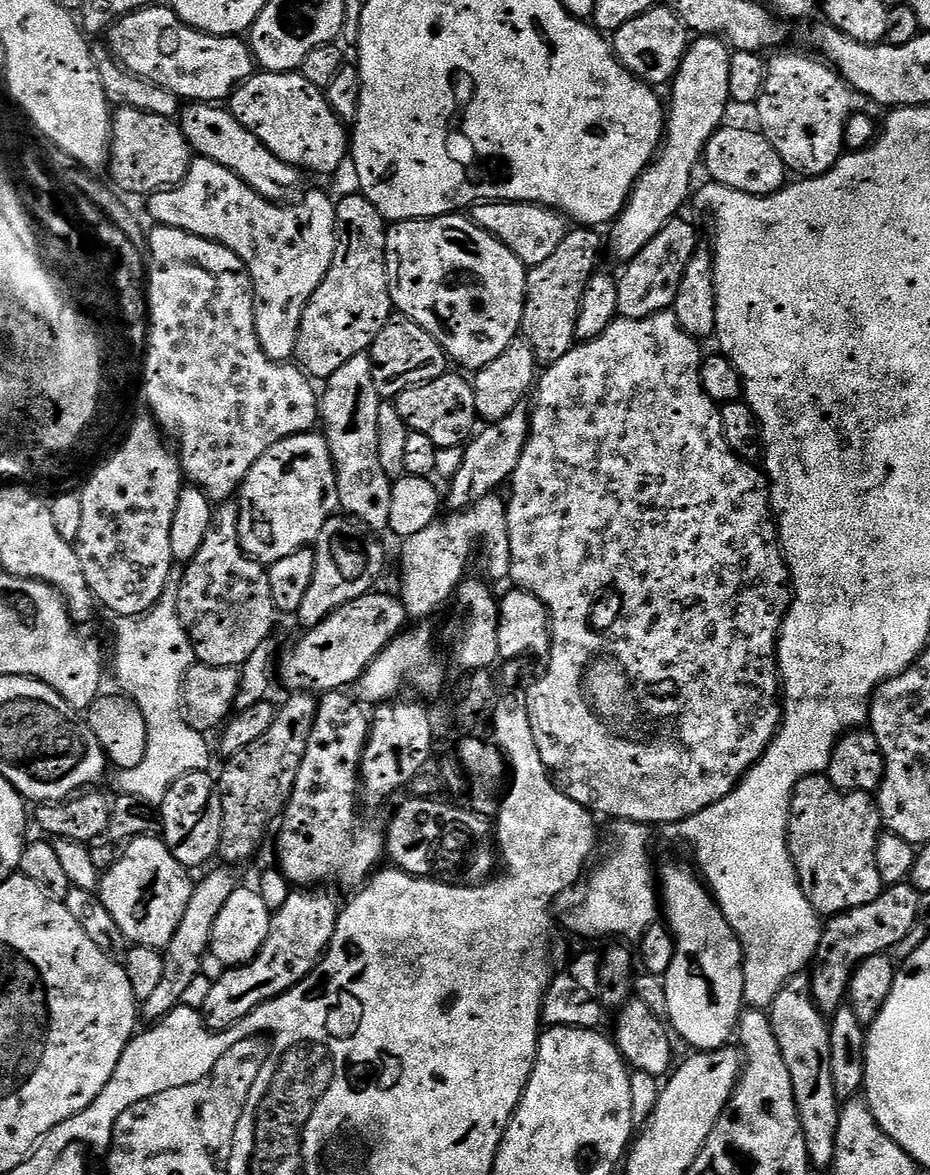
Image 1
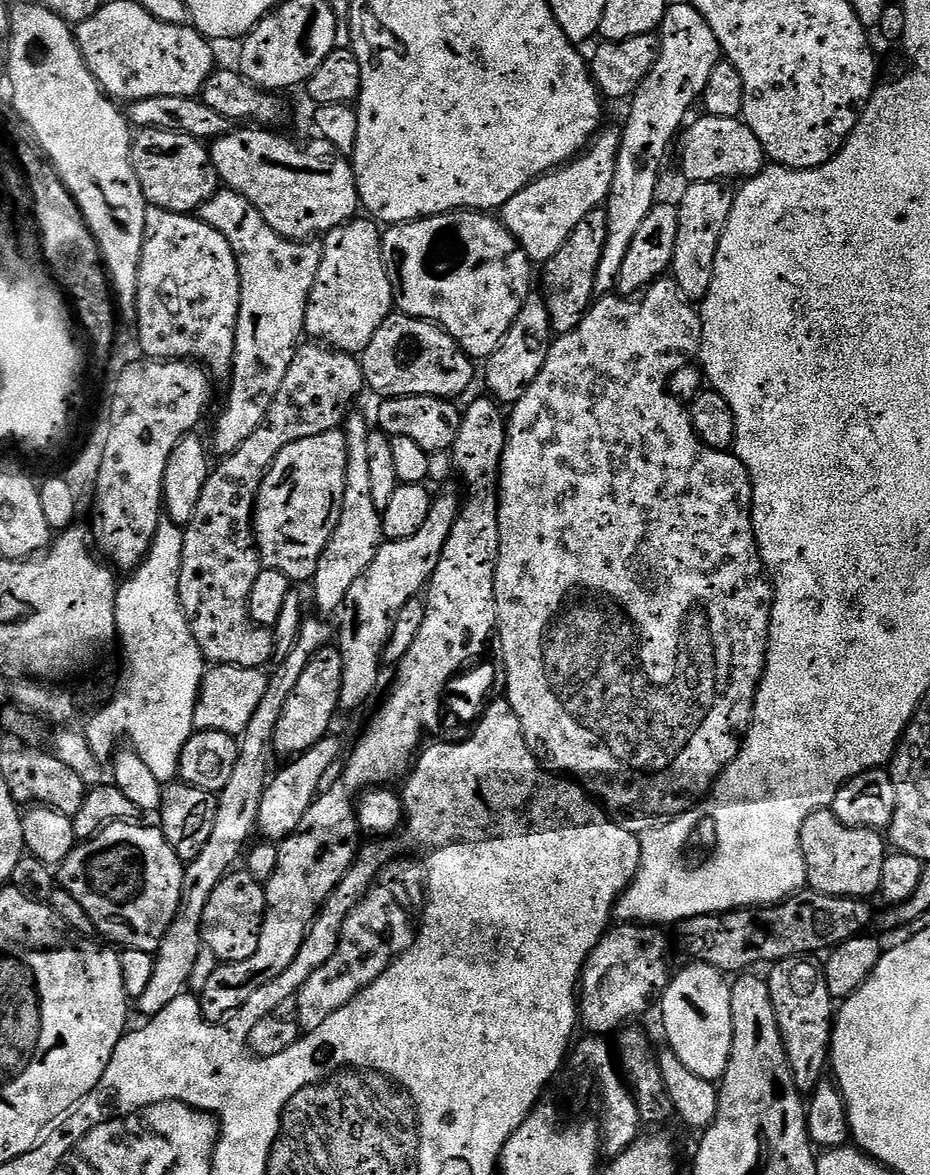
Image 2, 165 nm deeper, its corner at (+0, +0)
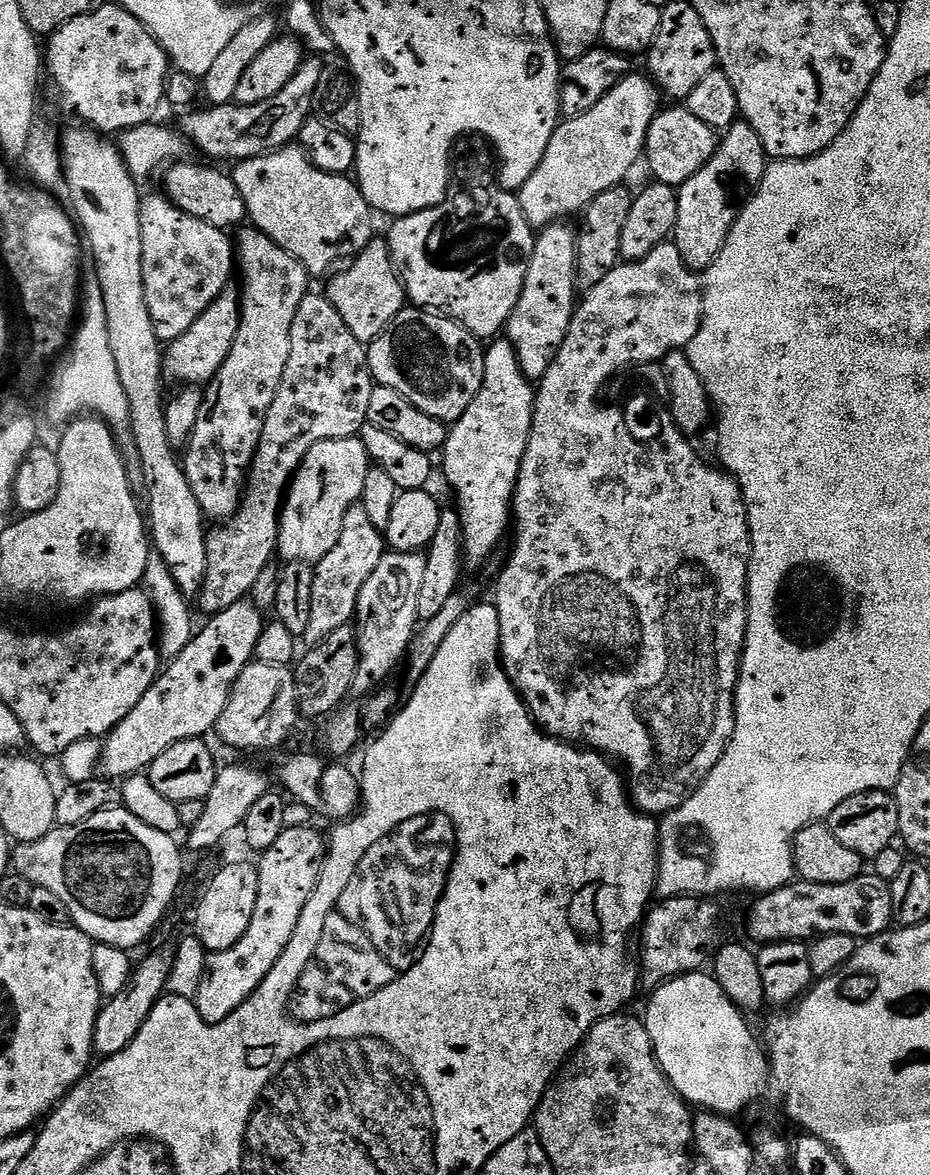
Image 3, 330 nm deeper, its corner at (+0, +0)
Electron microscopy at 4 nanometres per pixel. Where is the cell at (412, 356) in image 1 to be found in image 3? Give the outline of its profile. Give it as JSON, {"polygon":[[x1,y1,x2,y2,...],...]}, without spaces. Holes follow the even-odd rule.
{"polygon":[[405,306,367,350,373,381,379,387,398,390,430,418,460,420,484,388,485,345,458,321,435,310]]}

